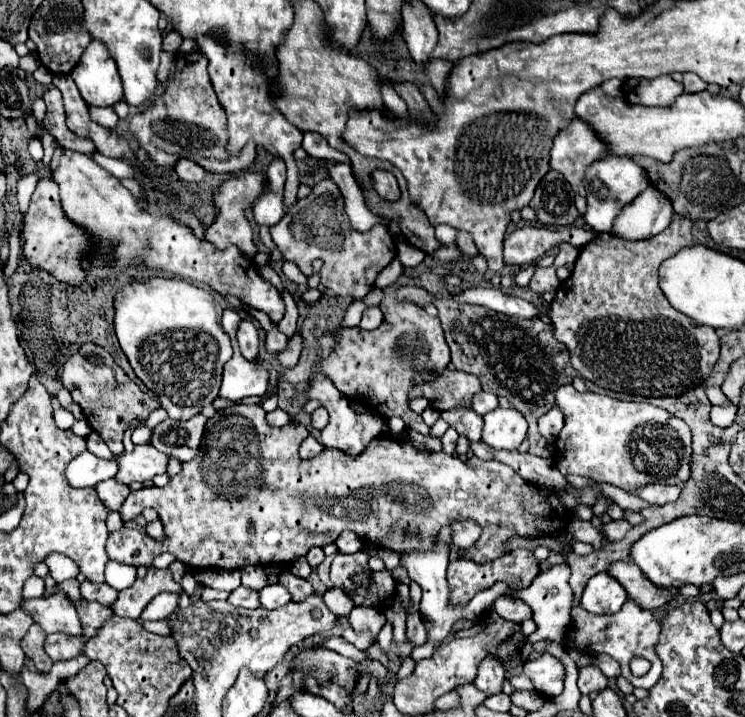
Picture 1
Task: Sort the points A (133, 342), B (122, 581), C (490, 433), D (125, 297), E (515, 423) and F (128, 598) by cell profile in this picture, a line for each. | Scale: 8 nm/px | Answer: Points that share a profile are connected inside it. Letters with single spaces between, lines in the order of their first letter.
A D
B
C E
F

